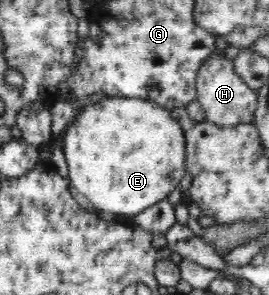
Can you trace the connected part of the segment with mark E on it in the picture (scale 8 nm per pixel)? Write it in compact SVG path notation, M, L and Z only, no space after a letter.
M117 96L104 98L76 110L73 123L67 126L63 137L63 153L68 165L71 185L85 195L95 209L131 216L167 197L186 173L186 139L183 128L167 108L150 100Z

